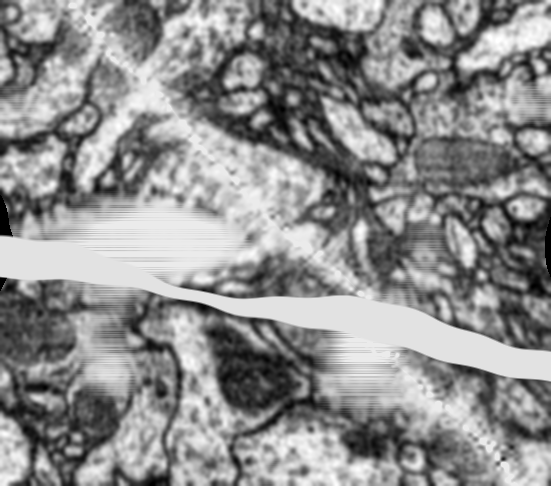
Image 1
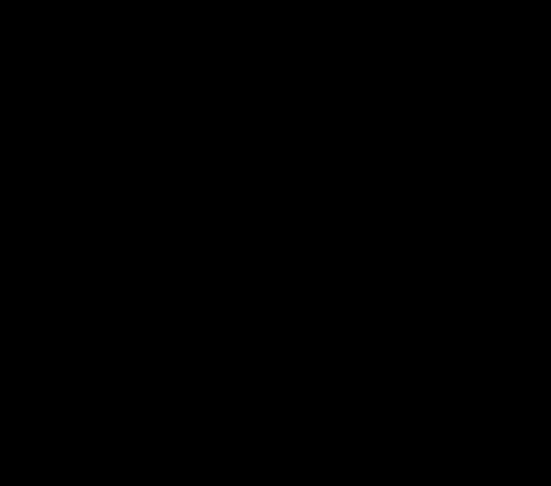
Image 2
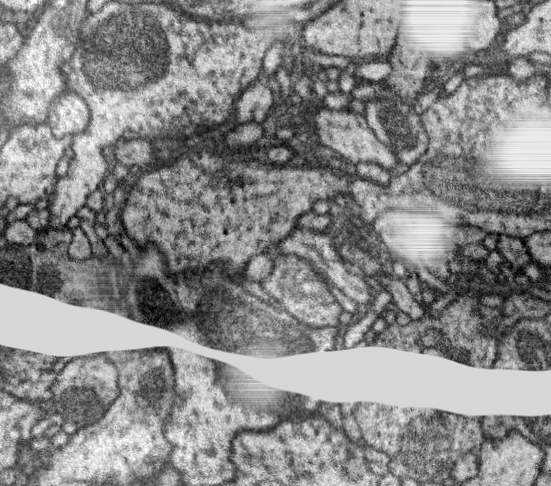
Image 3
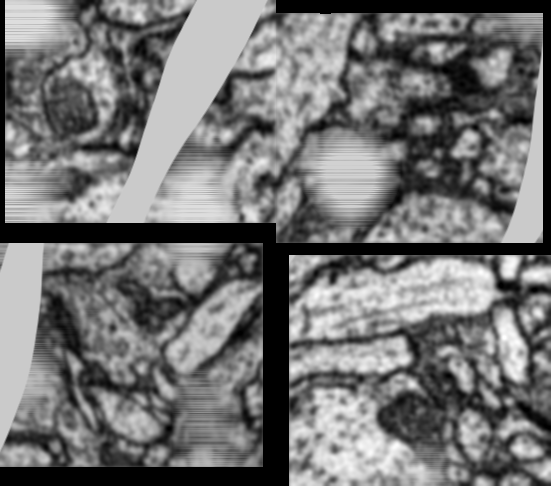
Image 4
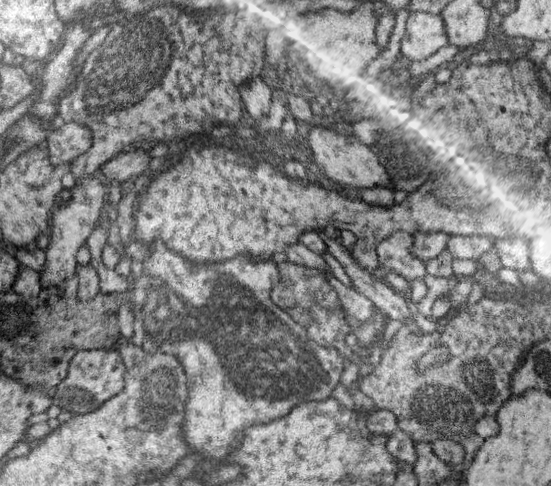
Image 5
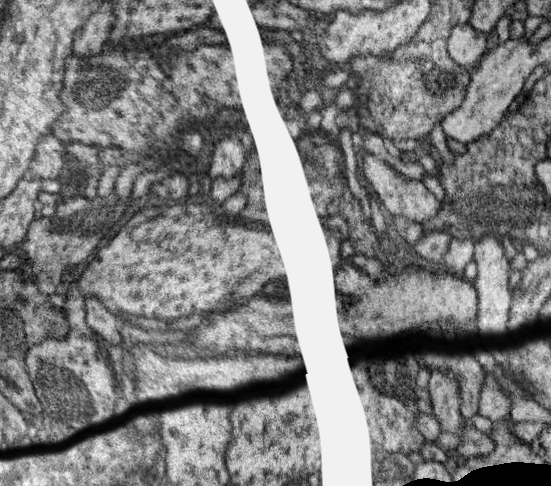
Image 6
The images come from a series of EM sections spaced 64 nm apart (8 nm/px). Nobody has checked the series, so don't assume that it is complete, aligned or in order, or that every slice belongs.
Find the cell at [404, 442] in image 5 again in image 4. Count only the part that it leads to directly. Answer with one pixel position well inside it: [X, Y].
[459, 474]

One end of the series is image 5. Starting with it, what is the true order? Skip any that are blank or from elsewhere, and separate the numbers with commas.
5, 3, 1, 6, 4

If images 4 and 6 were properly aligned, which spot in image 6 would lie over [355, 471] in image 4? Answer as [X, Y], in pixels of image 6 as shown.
[311, 442]

